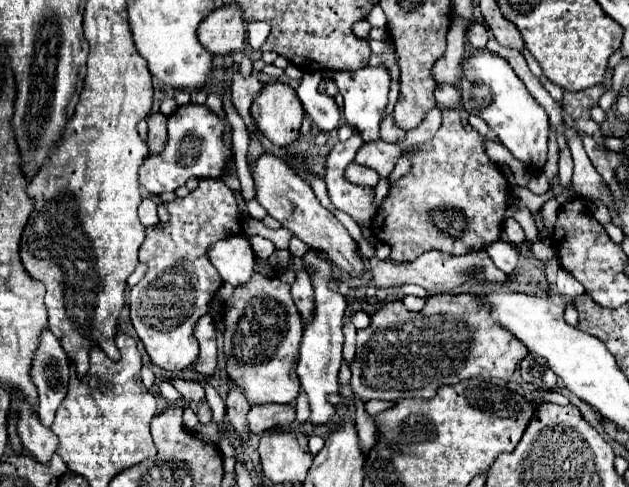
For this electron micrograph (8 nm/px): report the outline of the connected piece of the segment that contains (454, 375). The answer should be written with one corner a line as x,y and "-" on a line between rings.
472,293
432,295
418,313
408,311
402,301
392,301
372,315
366,329
358,331
350,385
354,397
362,401
434,397
438,387
454,385
462,379
496,377
506,381
526,353
526,347
498,327
490,319
488,307
474,299

